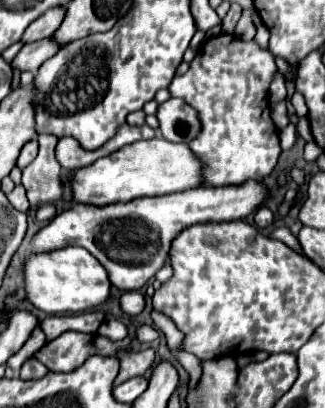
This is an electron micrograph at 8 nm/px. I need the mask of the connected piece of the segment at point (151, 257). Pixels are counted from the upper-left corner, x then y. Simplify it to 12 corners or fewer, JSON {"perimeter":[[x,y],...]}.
{"perimeter":[[262,182],[78,204],[34,252],[86,248],[120,290],[166,264],[176,234],[242,220]]}

